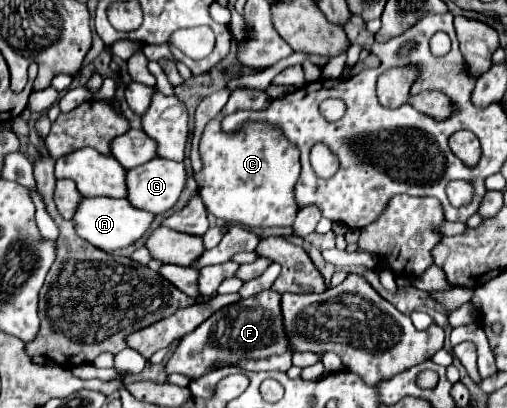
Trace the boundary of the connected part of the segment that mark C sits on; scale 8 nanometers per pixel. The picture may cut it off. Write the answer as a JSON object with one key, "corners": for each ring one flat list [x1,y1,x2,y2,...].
{"corners":[[236,89,230,95,224,109,204,127,200,139,202,171,194,173,194,179,198,183,198,193,204,199,204,205,218,219,250,227,290,227,298,213,294,203,294,185,300,175,300,149,286,139,280,127,270,123,244,123,244,127,234,133,224,133,220,127,220,121,226,115,238,109,266,107,266,101,268,97,264,91]]}

